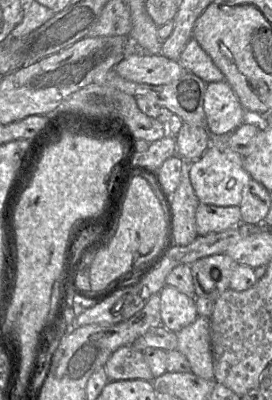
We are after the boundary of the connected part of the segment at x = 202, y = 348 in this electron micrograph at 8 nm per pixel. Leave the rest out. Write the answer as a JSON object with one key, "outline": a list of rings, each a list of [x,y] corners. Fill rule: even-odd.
{"outline":[[[198,316],[192,324],[176,332],[176,336],[176,350],[186,356],[191,372],[205,380],[214,380],[210,317]]]}

